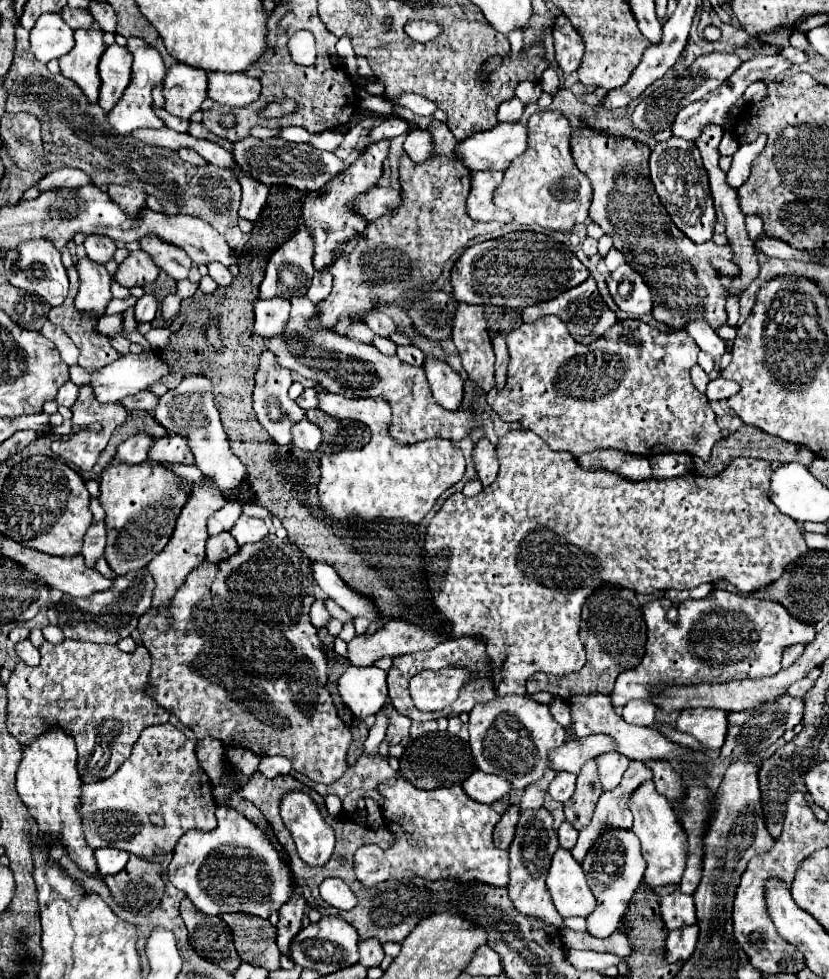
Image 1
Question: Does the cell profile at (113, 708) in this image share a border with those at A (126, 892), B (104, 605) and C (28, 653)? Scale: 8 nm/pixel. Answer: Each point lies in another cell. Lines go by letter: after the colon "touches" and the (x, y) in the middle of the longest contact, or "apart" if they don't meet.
A: apart
B: touches (90, 642)
C: touches (31, 665)

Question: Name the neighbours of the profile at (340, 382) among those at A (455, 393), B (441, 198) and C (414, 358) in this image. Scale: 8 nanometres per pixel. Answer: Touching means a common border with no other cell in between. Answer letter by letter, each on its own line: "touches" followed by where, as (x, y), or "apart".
A: touches (434, 398)
B: touches (325, 326)
C: touches (407, 363)

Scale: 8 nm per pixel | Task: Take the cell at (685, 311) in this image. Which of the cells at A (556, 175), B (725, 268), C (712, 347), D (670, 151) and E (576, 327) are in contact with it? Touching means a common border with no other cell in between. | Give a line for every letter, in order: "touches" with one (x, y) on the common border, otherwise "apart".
A: touches (582, 173)
B: touches (713, 266)
C: touches (699, 318)
D: touches (666, 209)
E: apart

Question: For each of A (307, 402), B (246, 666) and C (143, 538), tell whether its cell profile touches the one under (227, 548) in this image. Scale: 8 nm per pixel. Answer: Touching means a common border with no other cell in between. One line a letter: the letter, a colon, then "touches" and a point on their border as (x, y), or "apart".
A: apart
B: touches (224, 560)
C: apart

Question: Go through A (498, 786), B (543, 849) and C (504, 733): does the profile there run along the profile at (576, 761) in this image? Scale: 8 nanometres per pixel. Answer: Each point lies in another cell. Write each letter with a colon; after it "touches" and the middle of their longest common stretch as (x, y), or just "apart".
A: apart
B: apart
C: touches (550, 750)

